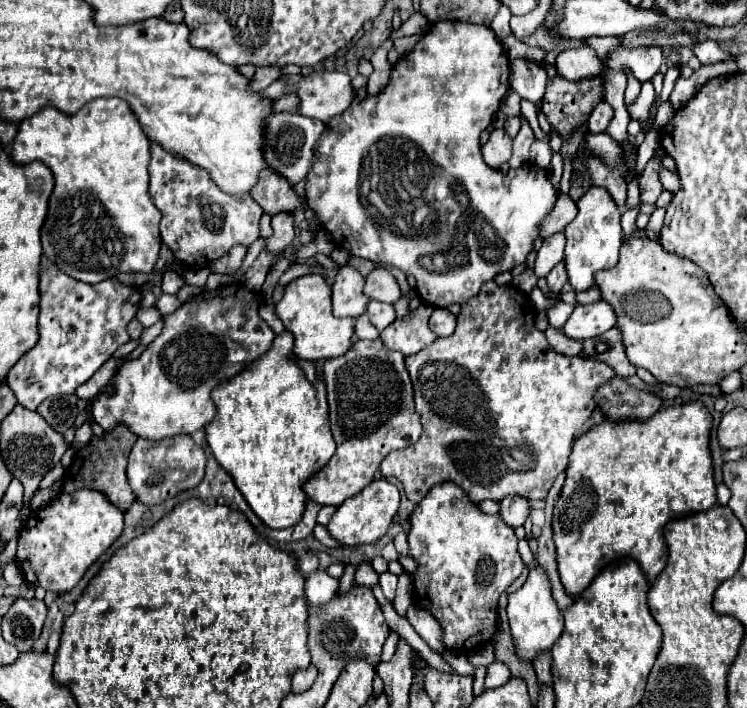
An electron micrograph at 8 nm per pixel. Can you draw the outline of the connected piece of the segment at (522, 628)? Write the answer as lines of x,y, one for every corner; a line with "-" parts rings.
539,566
529,572
527,582
517,592
509,594
507,618
509,618
513,644
519,652
535,652
535,650
543,650
547,646
551,652
553,644
563,634
563,628
565,628
563,616
561,616
555,600
551,600
551,584
547,580
547,574

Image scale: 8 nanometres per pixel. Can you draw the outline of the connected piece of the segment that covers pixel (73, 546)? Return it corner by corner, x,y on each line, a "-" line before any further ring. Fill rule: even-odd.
77,490
73,494
59,494
45,508
33,510
23,524
19,532
17,566
29,584
63,594
77,586
87,568
103,556
121,532
123,512
107,504
107,498
99,496
99,492

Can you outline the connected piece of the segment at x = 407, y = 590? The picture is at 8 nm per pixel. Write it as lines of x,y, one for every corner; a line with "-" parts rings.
403,572
399,576
399,586
397,586
397,594
393,600
393,608
401,618
405,618
409,604
411,604
411,576
409,572

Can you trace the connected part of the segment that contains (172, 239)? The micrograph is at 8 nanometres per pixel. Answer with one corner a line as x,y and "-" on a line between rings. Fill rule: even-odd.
151,144
149,192
163,214
159,224
163,244
169,246
177,260
193,268
211,264
227,254
235,244
251,246
259,238
259,218
263,208
251,196
245,194
235,198
221,192
215,184
211,184
203,168
187,164
185,160
175,160
175,156
167,156
159,144

